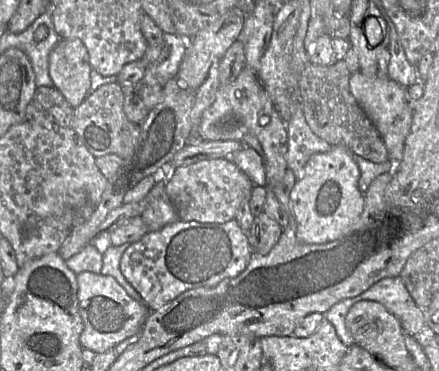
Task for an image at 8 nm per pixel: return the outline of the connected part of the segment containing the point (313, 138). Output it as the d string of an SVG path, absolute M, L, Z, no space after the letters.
M301 100L294 105L292 118L287 123L288 151L287 166L297 180L303 178L304 167L309 158L316 153L329 151L332 146L315 135L306 122Z

